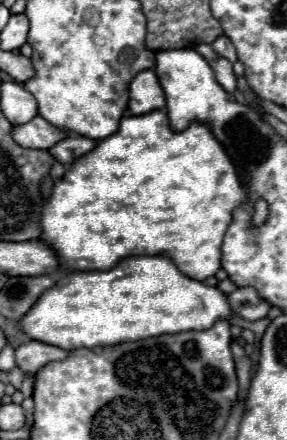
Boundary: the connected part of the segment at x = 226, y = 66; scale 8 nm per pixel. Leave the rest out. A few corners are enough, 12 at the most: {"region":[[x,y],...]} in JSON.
{"region":[[200,43],[196,51],[214,69],[216,81],[232,93],[236,75],[232,63],[210,45]]}

